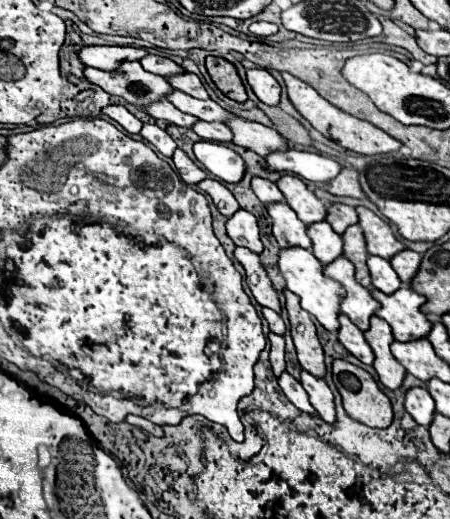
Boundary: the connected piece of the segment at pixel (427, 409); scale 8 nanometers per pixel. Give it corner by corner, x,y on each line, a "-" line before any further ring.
410,388
404,396
406,412
422,426
428,426
434,416
434,400
426,388

